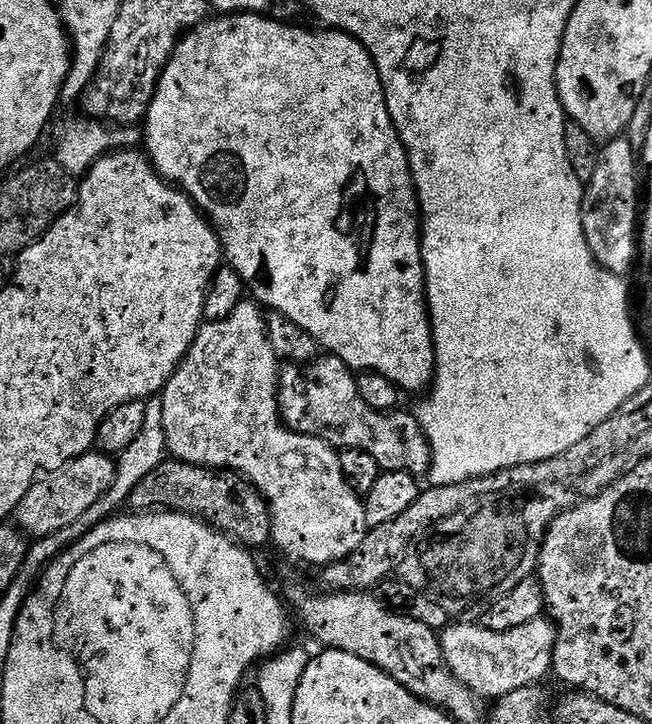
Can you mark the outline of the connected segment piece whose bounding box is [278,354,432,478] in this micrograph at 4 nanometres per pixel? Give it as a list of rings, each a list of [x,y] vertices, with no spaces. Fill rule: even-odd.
[[[321,355],[308,364],[288,366],[281,371],[278,399],[285,428],[325,440],[337,450],[353,448],[381,464],[384,472],[405,472],[417,478],[429,475],[432,447],[411,411],[379,412],[370,407],[356,385],[357,377],[342,358]]]

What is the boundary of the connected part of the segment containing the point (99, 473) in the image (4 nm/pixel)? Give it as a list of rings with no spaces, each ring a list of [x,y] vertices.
[[[93,450],[71,460],[59,472],[53,472],[37,479],[32,489],[22,498],[14,513],[15,523],[21,532],[32,538],[49,536],[63,528],[71,528],[98,498],[110,490],[116,477],[116,460],[111,455]]]

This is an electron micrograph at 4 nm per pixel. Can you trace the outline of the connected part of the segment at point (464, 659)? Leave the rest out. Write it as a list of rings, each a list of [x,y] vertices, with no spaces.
[[[548,618],[514,626],[509,632],[495,632],[480,622],[456,622],[443,629],[440,645],[450,671],[475,696],[495,702],[514,690],[539,685],[540,679],[553,671],[556,635],[557,627]]]

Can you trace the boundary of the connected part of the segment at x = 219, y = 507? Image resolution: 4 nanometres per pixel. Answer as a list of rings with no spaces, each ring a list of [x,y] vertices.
[[[165,458],[157,468],[150,470],[150,474],[146,474],[146,478],[142,478],[142,482],[138,482],[138,487],[148,492],[148,500],[144,500],[148,510],[184,512],[211,524],[252,550],[262,544],[258,529],[270,528],[267,500],[251,482],[234,472]]]

